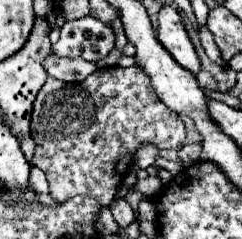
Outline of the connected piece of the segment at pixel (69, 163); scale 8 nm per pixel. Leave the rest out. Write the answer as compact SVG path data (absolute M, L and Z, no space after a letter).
M134 65L128 69L102 67L96 73L88 75L82 83L62 83L54 77L48 77L34 101L32 119L30 119L30 135L36 143L30 165L46 173L52 199L62 203L76 195L90 195L106 207L110 205L116 193L116 187L122 183L126 171L132 165L132 157L142 143L152 143L158 149L172 149L172 147L182 145L186 131L184 131L184 121L180 119L180 115L168 109L158 99L146 71Z

